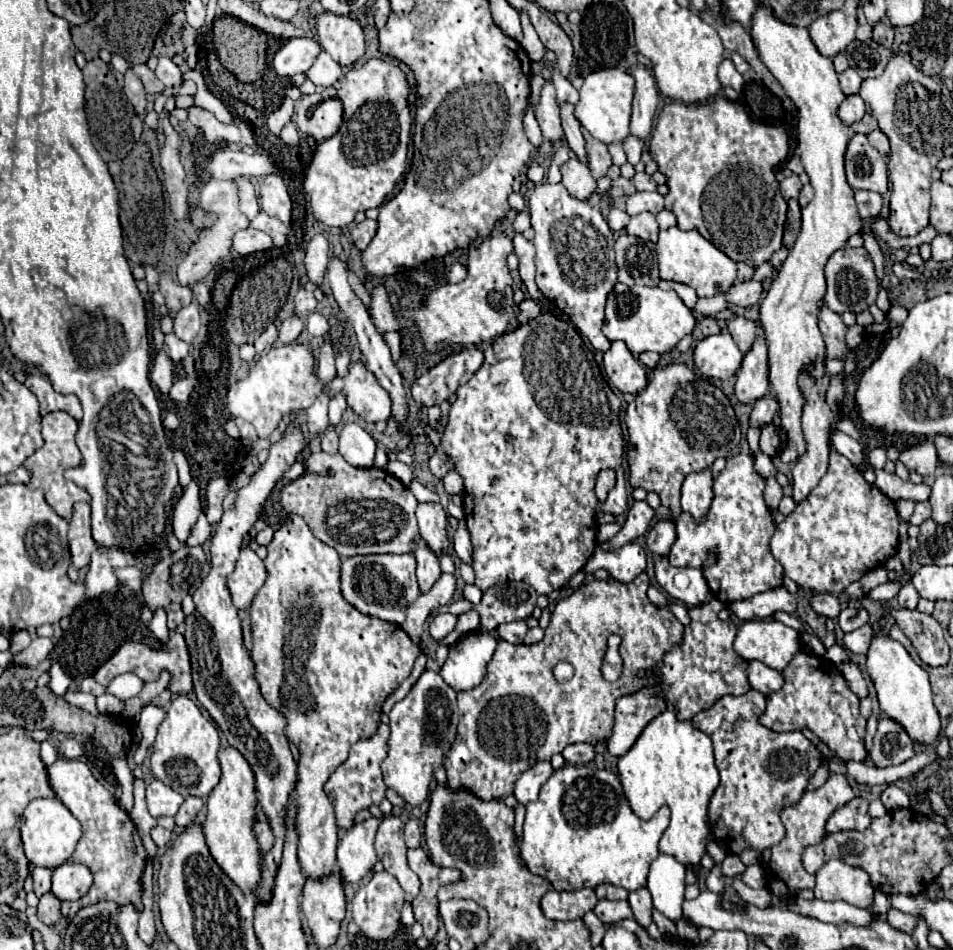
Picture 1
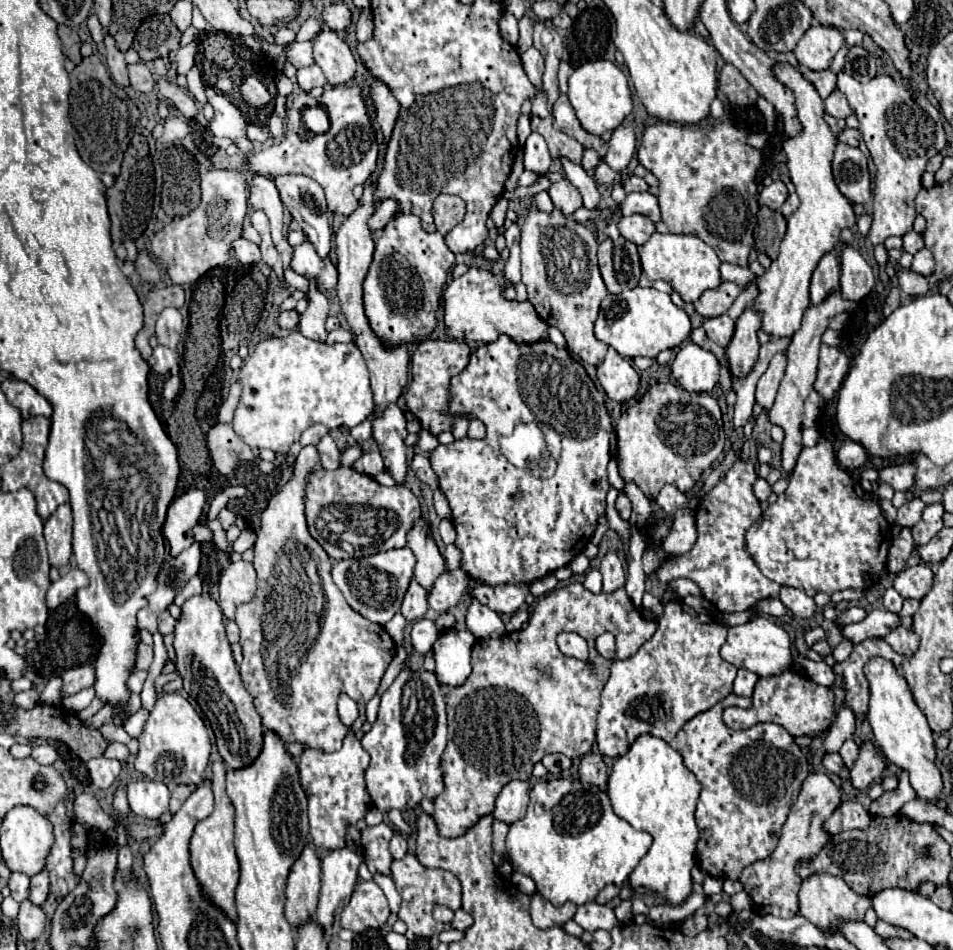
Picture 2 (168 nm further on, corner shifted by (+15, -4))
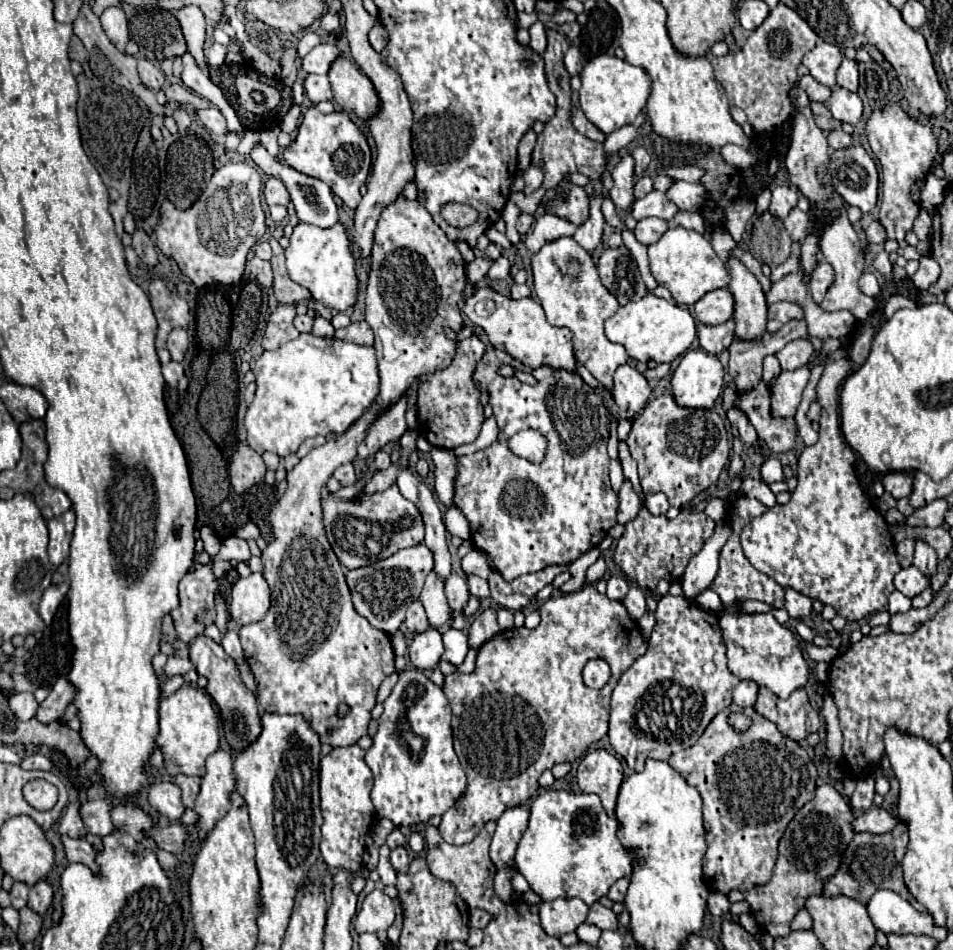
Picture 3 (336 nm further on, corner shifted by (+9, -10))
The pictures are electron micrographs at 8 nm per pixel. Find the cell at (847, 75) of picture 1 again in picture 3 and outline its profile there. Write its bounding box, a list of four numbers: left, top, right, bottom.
[799,75,831,103]

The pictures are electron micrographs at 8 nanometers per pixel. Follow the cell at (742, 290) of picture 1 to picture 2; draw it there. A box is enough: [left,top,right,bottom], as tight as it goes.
[695,281,741,319]

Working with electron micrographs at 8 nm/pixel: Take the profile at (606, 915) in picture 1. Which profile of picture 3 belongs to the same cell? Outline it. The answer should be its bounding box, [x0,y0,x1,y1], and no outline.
[587,901,617,929]

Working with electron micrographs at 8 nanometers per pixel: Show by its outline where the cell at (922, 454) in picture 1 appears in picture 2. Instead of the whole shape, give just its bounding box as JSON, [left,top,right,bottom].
[879,463,915,491]

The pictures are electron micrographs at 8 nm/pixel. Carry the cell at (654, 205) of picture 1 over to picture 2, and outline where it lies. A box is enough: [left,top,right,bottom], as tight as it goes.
[621,193,661,223]

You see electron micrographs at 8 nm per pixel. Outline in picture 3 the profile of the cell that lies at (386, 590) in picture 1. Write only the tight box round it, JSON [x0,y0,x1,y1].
[345,545,433,635]

